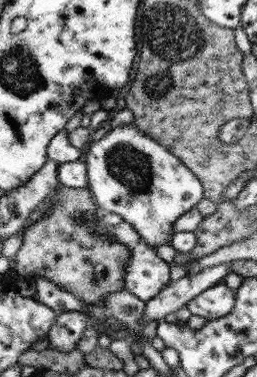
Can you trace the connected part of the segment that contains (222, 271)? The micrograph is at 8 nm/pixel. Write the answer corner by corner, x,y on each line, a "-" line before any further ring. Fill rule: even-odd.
230,262
206,268
198,274
187,273
177,281
171,281
157,296
146,302
142,322
146,325
152,320
164,320
167,314
177,312
198,294
221,282
230,272

